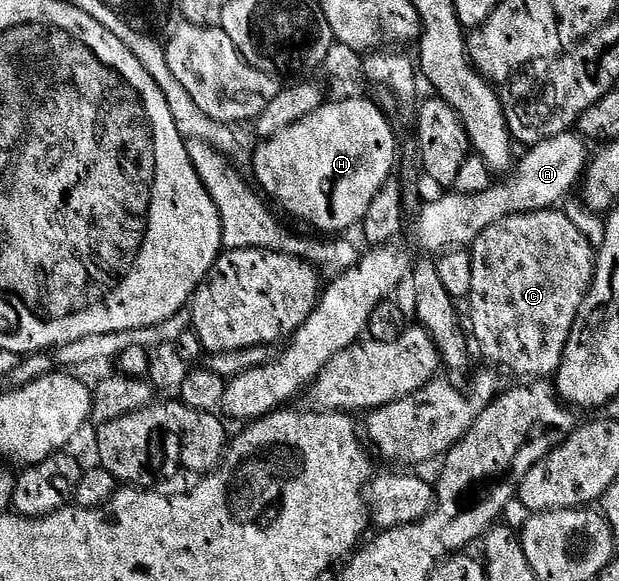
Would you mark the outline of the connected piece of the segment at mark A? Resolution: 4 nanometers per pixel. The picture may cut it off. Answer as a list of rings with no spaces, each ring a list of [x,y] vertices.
[[[569,130],[554,138],[531,145],[524,157],[515,161],[514,167],[503,177],[504,184],[493,183],[476,194],[462,194],[455,190],[419,207],[414,226],[414,238],[427,253],[469,247],[478,234],[506,216],[514,213],[537,212],[543,208],[555,209],[556,204],[572,187],[581,183],[590,159],[585,137]]]

